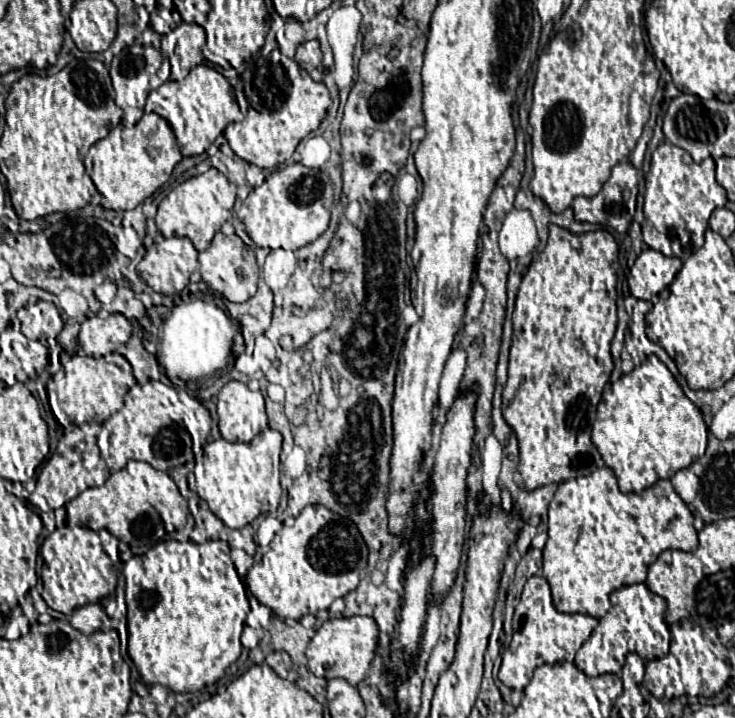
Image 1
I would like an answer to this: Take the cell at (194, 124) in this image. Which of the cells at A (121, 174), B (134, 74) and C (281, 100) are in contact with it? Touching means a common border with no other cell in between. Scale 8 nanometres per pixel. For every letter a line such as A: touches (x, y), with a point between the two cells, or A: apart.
A: touches (170, 127)
B: touches (151, 91)
C: touches (234, 122)

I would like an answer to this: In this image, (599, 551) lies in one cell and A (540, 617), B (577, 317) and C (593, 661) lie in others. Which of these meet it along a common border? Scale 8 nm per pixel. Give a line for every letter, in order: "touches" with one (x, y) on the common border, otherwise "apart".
A: touches (558, 610)
B: touches (581, 475)
C: touches (613, 591)

